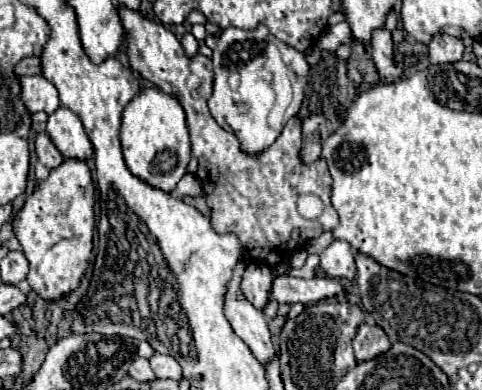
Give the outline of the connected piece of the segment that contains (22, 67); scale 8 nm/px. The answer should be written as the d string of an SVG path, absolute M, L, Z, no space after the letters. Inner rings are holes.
M24 57L18 65L16 65L16 73L18 75L38 75L40 73L40 59L38 57Z

